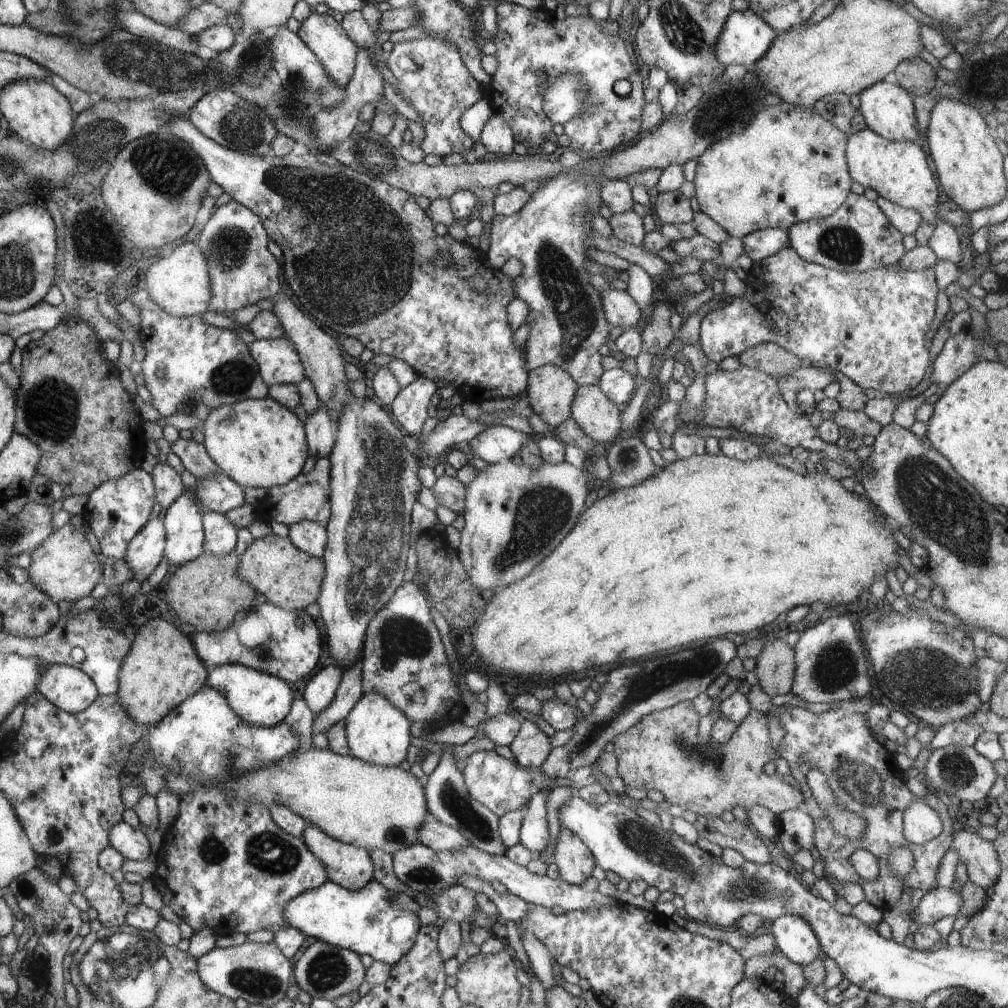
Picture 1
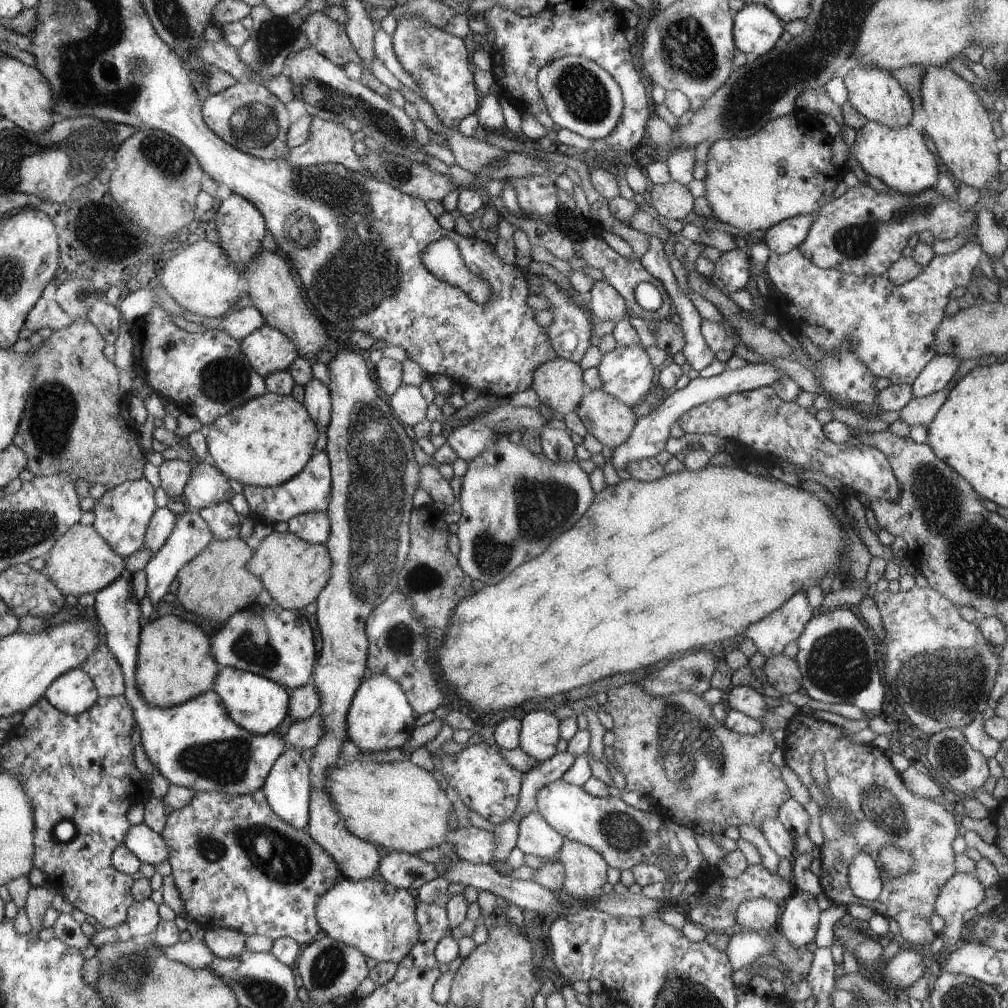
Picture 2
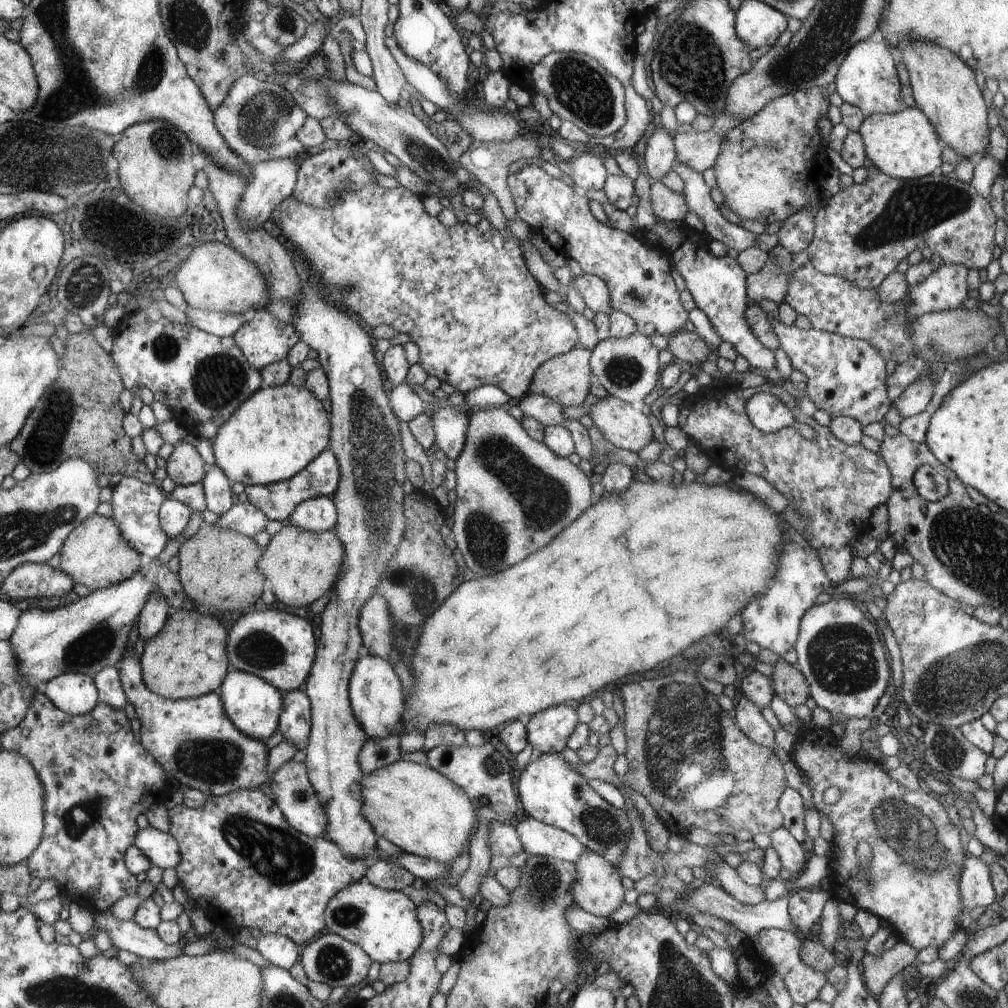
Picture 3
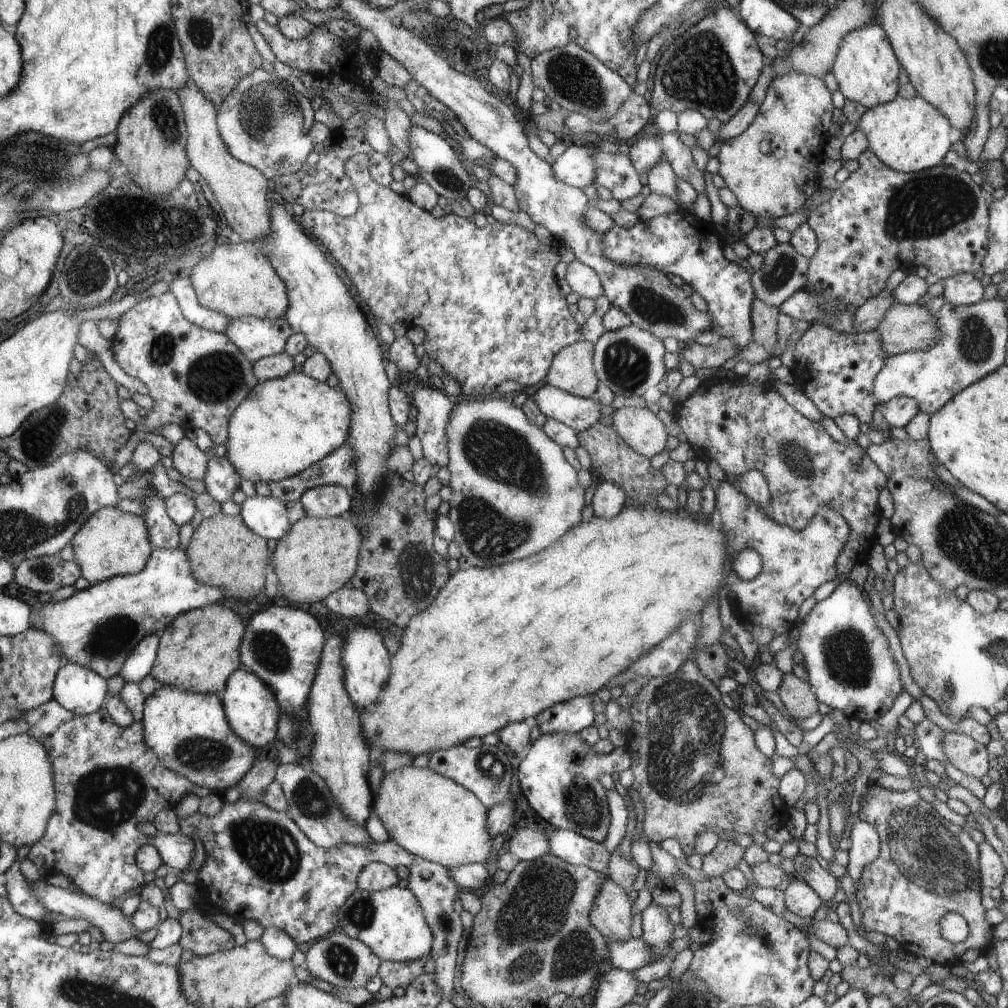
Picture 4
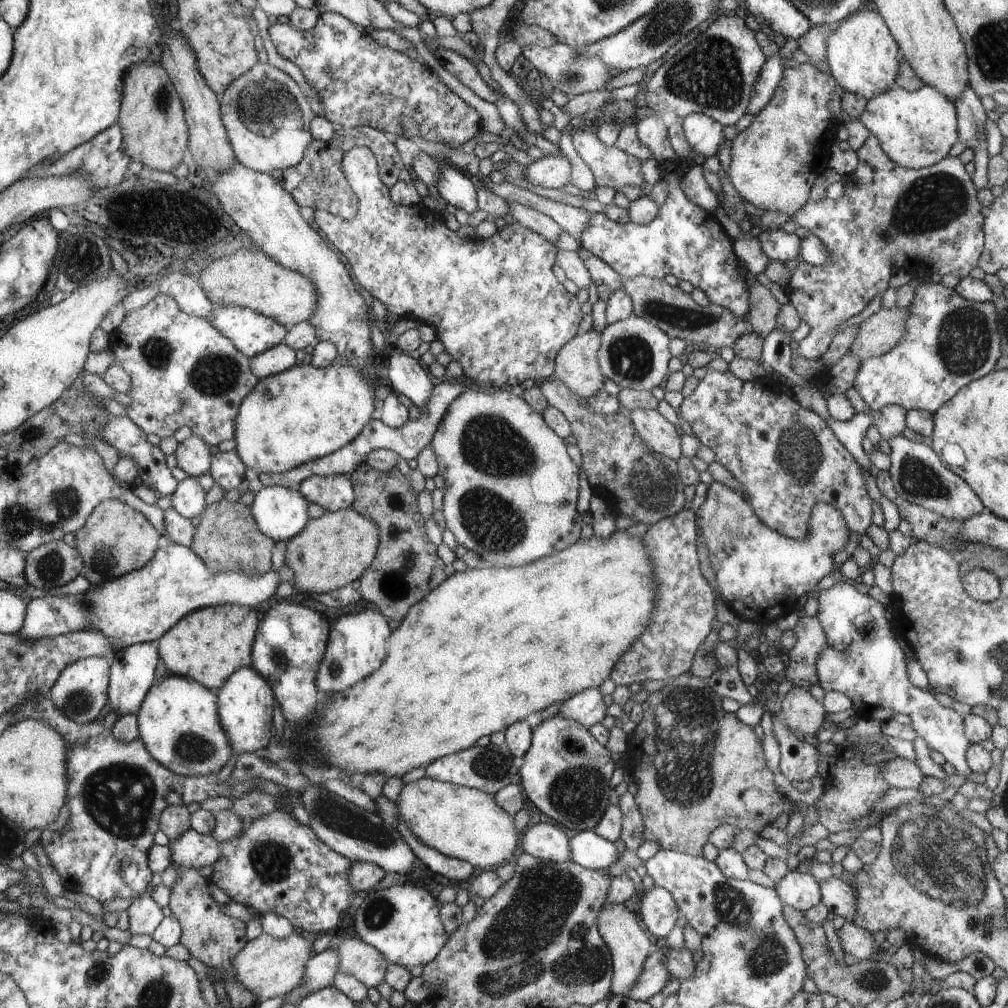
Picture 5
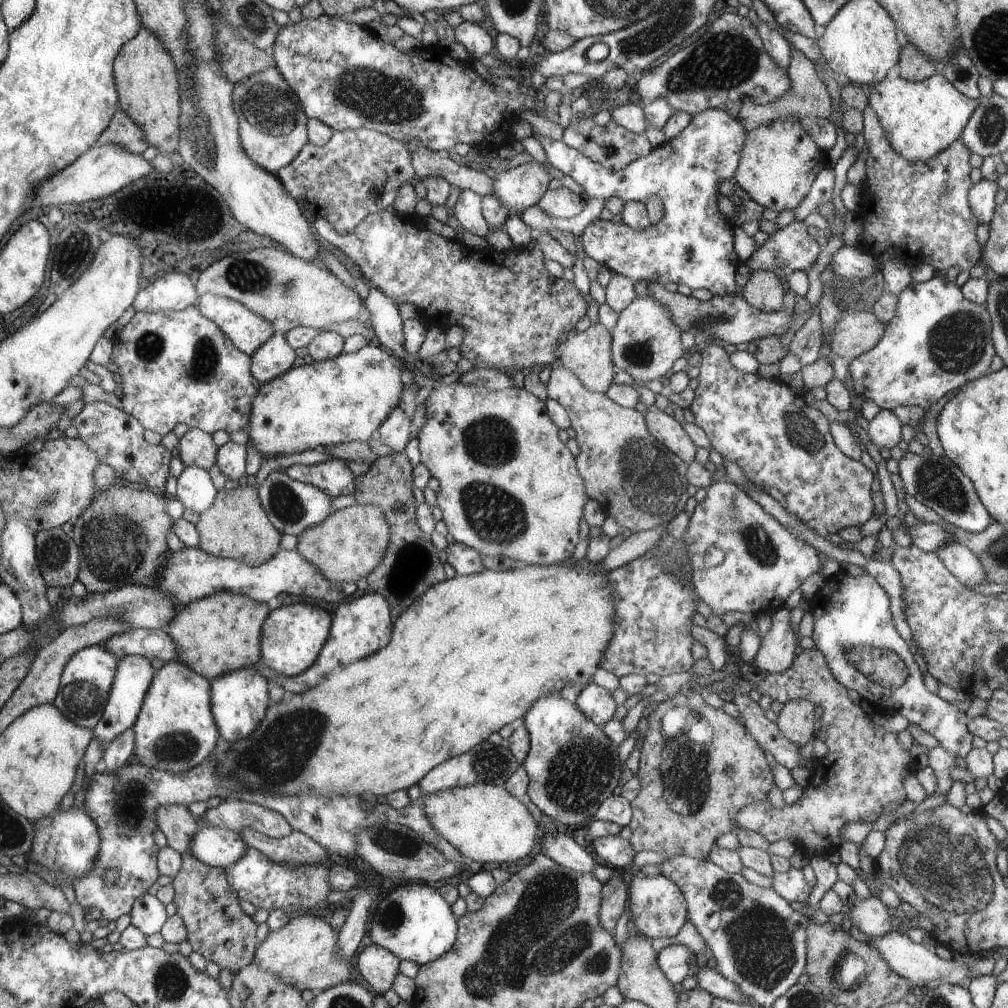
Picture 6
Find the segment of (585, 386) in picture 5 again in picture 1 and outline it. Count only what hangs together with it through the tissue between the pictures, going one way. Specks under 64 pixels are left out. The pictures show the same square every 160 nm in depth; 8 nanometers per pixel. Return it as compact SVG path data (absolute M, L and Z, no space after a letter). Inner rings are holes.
M548 364L530 372L526 396L533 413L551 429L571 418L571 406L578 384L566 370Z

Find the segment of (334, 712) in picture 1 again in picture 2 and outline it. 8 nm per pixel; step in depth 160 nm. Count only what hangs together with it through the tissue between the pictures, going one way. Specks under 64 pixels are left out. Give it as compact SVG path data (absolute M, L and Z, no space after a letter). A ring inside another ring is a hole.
M318 711L308 720L294 721L284 736L287 742L284 752L292 750L292 748L304 751L316 747L318 740L322 738L322 734L324 734L324 722L322 722L322 714Z

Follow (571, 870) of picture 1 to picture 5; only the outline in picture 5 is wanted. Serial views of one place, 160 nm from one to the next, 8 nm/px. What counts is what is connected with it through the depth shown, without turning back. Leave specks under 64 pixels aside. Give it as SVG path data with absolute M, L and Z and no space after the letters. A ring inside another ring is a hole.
M625 903L605 904L598 913L597 927L602 940L611 952L613 966L612 995L623 996L623 994L629 993L633 989L634 983L641 975L644 961L653 951L657 950L657 947L650 942L650 938L642 930L637 914L630 910Z

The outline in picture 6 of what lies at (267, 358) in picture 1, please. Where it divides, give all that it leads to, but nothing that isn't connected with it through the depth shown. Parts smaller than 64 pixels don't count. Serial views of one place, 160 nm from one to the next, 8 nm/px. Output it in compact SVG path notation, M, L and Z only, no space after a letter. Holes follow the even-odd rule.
M204 293L199 296L198 307L222 328L223 333L240 351L249 356L276 333L268 319L232 299Z

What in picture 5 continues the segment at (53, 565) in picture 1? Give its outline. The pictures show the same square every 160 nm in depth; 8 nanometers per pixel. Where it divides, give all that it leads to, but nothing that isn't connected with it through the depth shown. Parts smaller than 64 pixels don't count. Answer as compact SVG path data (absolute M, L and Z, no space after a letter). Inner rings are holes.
M108 499L102 502L87 518L83 528L74 533L74 538L76 539L76 548L83 557L84 569L82 575L91 582L92 586L107 583L132 571L142 569L151 561L151 558L159 550L161 543L164 542L161 534L141 512L118 499Z

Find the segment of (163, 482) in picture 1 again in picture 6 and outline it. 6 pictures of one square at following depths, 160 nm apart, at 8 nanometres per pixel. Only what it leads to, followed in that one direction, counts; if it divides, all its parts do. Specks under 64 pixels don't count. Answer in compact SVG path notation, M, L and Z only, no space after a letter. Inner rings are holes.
M188 430L179 438L177 448L179 458L186 467L197 466L208 471L214 466L214 456L217 456L218 448L212 436L203 430Z

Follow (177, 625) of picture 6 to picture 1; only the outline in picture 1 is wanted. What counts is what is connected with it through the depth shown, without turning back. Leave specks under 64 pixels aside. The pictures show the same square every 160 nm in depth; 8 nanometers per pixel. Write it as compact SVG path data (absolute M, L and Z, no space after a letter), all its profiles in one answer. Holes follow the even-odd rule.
M152 618L137 631L128 656L122 660L117 694L132 718L148 727L155 726L198 693L210 673L193 640L166 619Z

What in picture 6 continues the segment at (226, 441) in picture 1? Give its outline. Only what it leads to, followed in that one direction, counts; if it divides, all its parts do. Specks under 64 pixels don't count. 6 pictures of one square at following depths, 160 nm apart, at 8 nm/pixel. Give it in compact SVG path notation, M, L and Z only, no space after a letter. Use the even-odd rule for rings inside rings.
M365 346L354 353L340 353L334 358L325 361L313 361L312 364L305 364L304 366L296 367L295 369L288 370L282 376L276 377L274 381L262 384L258 396L254 398L251 420L246 431L248 433L248 442L246 448L252 446L258 450L263 458L279 457L280 455L289 455L292 453L301 453L304 451L313 451L316 449L324 449L345 442L352 441L368 441L369 436L387 420L392 410L394 410L400 400L400 394L406 389L406 383L402 384L402 360L397 359L392 353L388 352L384 347L378 346Z

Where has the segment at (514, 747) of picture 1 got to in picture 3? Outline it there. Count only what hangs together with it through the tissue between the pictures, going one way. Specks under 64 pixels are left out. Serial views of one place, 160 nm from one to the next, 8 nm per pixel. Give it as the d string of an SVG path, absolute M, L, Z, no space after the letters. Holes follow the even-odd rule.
M565 704L554 706L525 720L526 741L532 748L544 752L563 752L568 738L580 722L574 708Z

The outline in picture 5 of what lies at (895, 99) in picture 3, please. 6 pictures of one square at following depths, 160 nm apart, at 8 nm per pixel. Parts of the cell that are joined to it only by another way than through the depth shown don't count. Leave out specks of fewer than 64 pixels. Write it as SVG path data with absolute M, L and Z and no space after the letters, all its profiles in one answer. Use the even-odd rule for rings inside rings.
M870 4L860 7L829 34L827 64L829 73L844 91L864 97L867 101L884 94L895 85L900 60L900 47L890 34L884 19Z

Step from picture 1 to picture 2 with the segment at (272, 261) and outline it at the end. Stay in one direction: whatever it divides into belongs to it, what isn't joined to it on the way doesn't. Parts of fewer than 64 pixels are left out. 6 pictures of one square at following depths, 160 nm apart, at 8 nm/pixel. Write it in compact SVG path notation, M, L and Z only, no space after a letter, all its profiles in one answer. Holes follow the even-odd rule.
M238 194L228 196L218 208L218 214L216 214L217 232L220 235L218 244L242 272L247 272L248 262L252 262L252 258L256 258L262 250L262 240L268 232L264 226L264 218L265 216L250 199L244 200Z

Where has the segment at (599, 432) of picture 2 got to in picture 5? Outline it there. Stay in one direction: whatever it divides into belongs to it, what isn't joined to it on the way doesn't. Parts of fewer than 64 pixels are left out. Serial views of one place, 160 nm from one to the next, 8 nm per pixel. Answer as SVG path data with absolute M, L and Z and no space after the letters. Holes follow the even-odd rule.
M657 409L631 410L629 419L632 421L640 438L654 452L678 460L681 455L680 434L676 427L664 418Z

